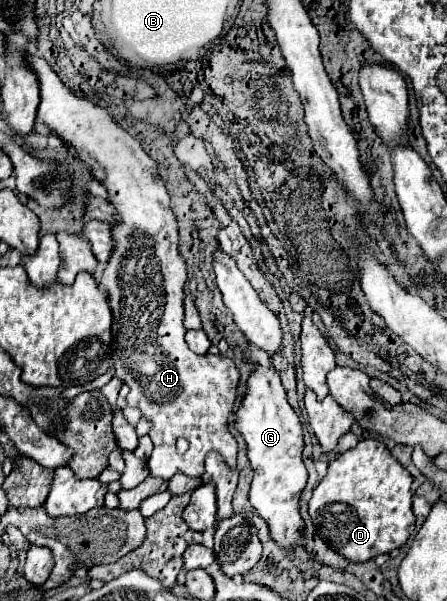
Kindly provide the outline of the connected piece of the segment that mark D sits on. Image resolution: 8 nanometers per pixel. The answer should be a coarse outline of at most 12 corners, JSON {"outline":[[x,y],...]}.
{"outline":[[374,438],[332,460],[308,502],[350,562],[414,532],[412,476]]}

